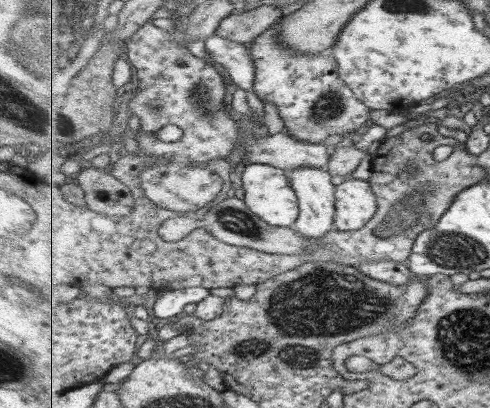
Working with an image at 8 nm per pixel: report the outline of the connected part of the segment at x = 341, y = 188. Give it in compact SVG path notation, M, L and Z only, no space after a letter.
M350 179L336 186L335 229L359 232L376 216L379 203L369 181Z

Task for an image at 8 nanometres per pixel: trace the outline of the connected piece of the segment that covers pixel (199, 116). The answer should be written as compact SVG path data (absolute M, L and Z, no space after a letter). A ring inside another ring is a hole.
M151 21L127 38L126 48L139 80L138 88L135 87L136 95L128 103L128 108L139 118L141 128L136 132L138 149L134 154L163 160L162 164L141 173L147 198L178 215L194 215L213 204L223 190L223 180L217 172L196 164L227 158L241 141L239 124L231 114L225 113L229 112L225 104L225 78L219 70L213 69L215 66L211 60L205 62L203 58L193 56L189 48L173 39L171 31L158 28ZM179 64L183 64L181 68ZM153 101L156 102L155 107L151 106ZM153 108L156 108L155 112ZM167 124L175 124L182 129L183 135L176 142L159 140L157 134Z

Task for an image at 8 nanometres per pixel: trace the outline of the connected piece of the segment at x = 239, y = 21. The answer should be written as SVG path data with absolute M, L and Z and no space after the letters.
M261 5L245 12L229 14L217 28L217 35L239 43L254 42L283 18L283 10L275 5Z

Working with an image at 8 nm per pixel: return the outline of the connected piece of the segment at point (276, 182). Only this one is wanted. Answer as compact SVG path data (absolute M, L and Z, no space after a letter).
M252 163L243 168L241 183L244 201L257 216L273 226L294 226L300 216L300 198L297 197L297 191L293 189L286 170L270 164Z

